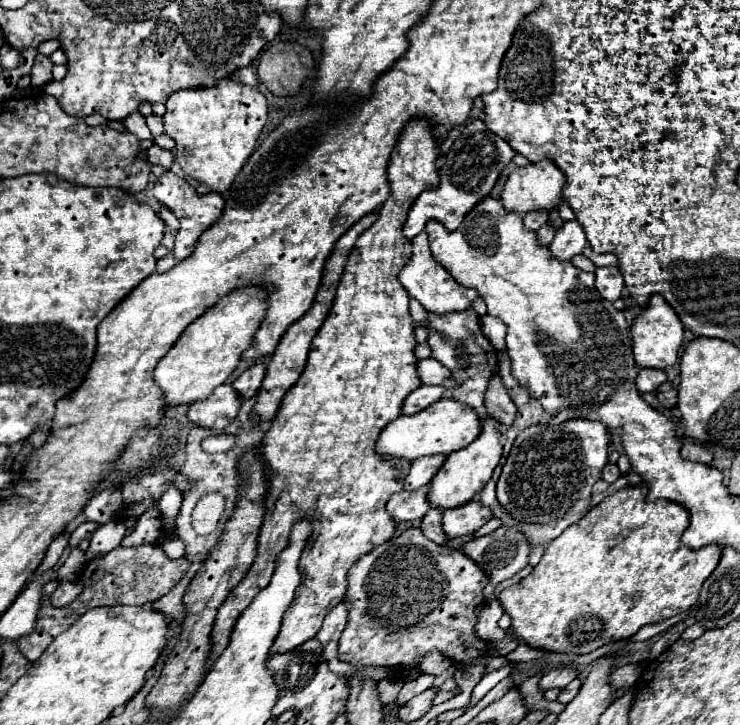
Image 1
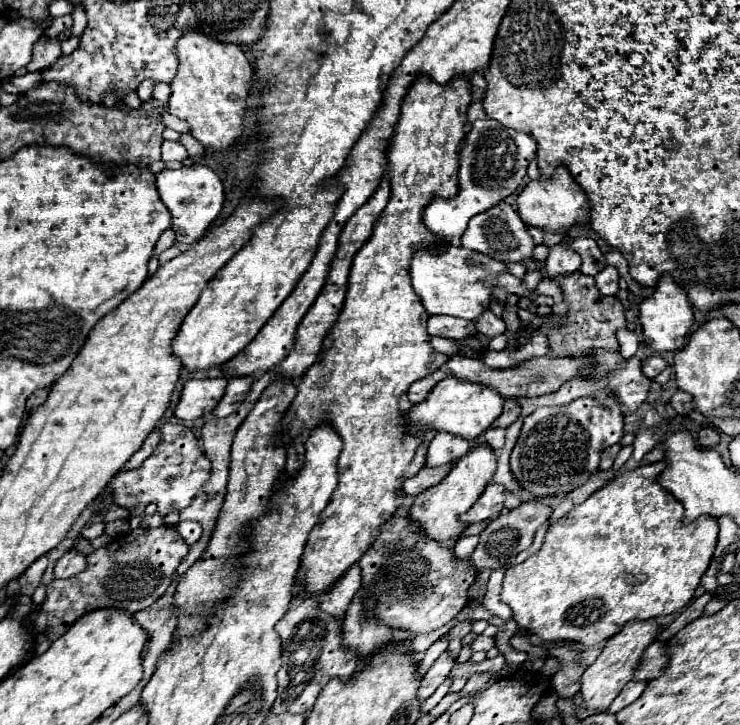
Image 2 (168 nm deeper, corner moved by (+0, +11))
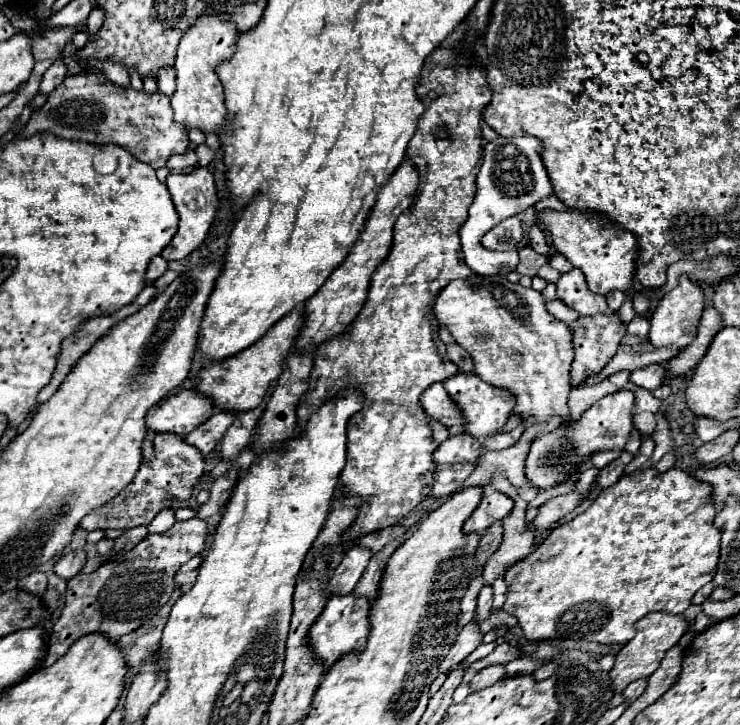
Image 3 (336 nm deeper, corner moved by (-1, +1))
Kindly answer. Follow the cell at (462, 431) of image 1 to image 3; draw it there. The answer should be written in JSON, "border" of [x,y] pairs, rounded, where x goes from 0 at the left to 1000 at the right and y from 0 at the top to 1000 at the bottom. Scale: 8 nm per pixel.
{"border":[[[619,513],[616,519],[600,524],[600,535],[605,538],[611,554],[622,563],[622,571],[627,577],[627,588],[624,588],[627,599],[646,604],[646,607],[665,601],[665,599],[673,599],[681,590],[681,585],[697,557],[697,549],[686,538],[670,535],[670,532],[654,527],[643,513],[632,513],[632,516]]]}

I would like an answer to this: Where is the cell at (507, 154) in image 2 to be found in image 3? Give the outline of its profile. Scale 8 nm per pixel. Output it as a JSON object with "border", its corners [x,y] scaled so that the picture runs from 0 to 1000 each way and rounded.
{"border":[[[673,188],[668,196],[659,196],[654,201],[651,229],[643,243],[643,270],[635,284],[630,306],[619,320],[627,359],[638,375],[657,381],[670,381],[670,378],[681,381],[697,370],[700,364],[697,348],[662,348],[649,337],[649,328],[681,301],[697,298],[700,292],[711,290],[714,284],[722,284],[727,276],[746,268],[746,254],[732,226],[730,207],[732,207],[730,193],[719,188],[703,188],[703,190]]]}

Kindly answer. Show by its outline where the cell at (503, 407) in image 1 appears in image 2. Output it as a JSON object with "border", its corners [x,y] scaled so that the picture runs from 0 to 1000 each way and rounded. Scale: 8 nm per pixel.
{"border":[[[682,552],[680,571],[674,574],[674,579],[672,579],[666,588],[672,588],[672,590],[685,590],[685,588],[691,588],[691,585],[701,577],[701,571],[704,571],[704,563],[701,563],[699,552]]]}

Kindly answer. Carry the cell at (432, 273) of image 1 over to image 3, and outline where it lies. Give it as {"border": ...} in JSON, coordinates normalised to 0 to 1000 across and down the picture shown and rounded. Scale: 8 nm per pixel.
{"border":[[[643,381],[638,392],[630,386],[611,386],[592,403],[586,417],[586,436],[597,452],[603,452],[616,472],[630,480],[641,494],[641,513],[659,530],[676,532],[695,543],[695,571],[705,577],[722,574],[727,582],[741,582],[746,574],[757,574],[762,582],[768,574],[768,541],[770,541],[770,499],[773,499],[773,458],[746,433],[738,433],[735,411],[722,397],[711,397],[703,389],[686,389],[684,383]]]}

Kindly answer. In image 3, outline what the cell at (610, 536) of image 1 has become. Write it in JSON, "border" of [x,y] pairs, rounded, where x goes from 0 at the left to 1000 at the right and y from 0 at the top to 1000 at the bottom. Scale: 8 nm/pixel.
{"border":[[[873,646],[873,648],[862,648],[857,654],[841,657],[830,670],[814,676],[808,681],[808,687],[786,709],[781,709],[773,720],[751,728],[711,772],[695,778],[684,789],[681,800],[686,808],[686,817],[684,817],[684,830],[681,830],[678,841],[697,850],[708,877],[719,886],[732,886],[732,883],[776,883],[776,886],[781,886],[781,883],[789,883],[789,886],[808,886],[808,888],[822,888],[822,891],[846,888],[859,872],[857,861],[878,844],[922,847],[932,836],[935,822],[965,797],[968,781],[970,781],[973,734],[965,726],[965,712],[970,703],[968,703],[965,692],[959,690],[959,681],[962,681],[962,670],[941,662],[938,657],[932,657],[930,651],[916,648],[916,646],[905,646],[903,651],[889,651],[886,646]]]}

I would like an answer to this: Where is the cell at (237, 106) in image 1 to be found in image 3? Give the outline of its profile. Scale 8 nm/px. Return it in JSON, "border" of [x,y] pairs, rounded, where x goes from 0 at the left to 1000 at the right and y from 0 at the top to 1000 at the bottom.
{"border":[[[273,22],[268,30],[246,50],[238,74],[238,127],[230,135],[235,149],[235,168],[246,174],[259,174],[276,185],[297,185],[305,163],[303,124],[292,102],[292,91],[311,83],[319,72],[319,39],[295,22]]]}

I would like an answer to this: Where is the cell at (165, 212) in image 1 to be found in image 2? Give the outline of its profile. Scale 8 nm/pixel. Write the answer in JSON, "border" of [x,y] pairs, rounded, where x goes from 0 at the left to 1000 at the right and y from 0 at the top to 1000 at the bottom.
{"border":[[[228,314],[228,317],[223,317],[220,323],[218,323],[218,328],[212,331],[212,339],[209,339],[209,353],[215,353],[220,345],[226,345],[226,342],[231,342],[234,337],[236,337],[238,326],[236,320]]]}

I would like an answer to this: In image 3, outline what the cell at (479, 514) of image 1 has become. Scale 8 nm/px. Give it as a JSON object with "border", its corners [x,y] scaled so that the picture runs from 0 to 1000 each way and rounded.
{"border":[[[659,676],[649,692],[649,698],[641,703],[641,709],[627,720],[627,734],[654,734],[659,726],[665,726],[668,720],[684,714],[692,706],[692,687],[670,679],[670,676]]]}

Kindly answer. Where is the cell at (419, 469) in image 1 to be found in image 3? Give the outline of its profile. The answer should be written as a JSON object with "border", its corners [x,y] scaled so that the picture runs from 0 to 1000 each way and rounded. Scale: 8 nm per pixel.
{"border":[[[614,599],[589,618],[584,632],[589,640],[624,640],[643,637],[649,623],[651,623],[649,607],[632,604],[632,599]]]}

